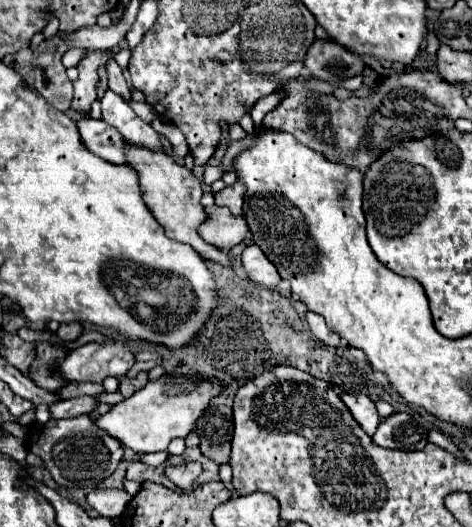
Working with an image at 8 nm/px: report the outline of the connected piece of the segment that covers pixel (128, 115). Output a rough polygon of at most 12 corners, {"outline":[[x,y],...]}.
{"outline":[[106,89],[102,119],[124,139],[166,151],[160,135],[118,93]]}

